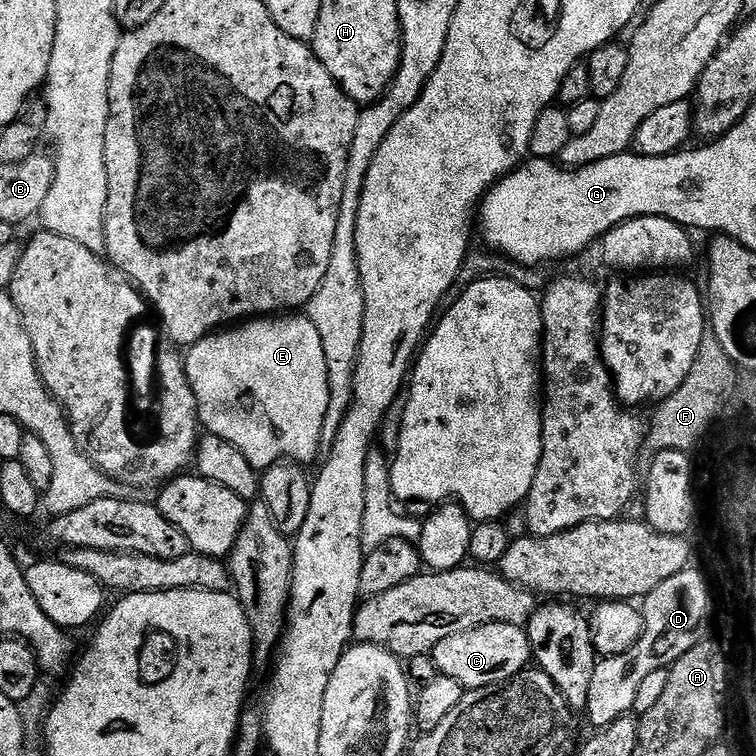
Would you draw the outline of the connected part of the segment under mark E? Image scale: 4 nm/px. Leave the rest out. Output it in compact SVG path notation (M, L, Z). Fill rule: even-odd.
M273 314L267 318L249 319L239 326L229 327L227 330L217 330L187 349L184 356L184 369L188 375L190 386L194 390L196 409L200 415L203 431L209 436L226 438L226 442L230 442L235 448L242 450L246 462L250 462L252 468L263 470L281 462L308 466L308 463L319 454L324 438L324 415L330 406L330 386L326 370L326 350L322 350L322 337L318 335L318 329L314 327L314 322L310 322L307 314Z

